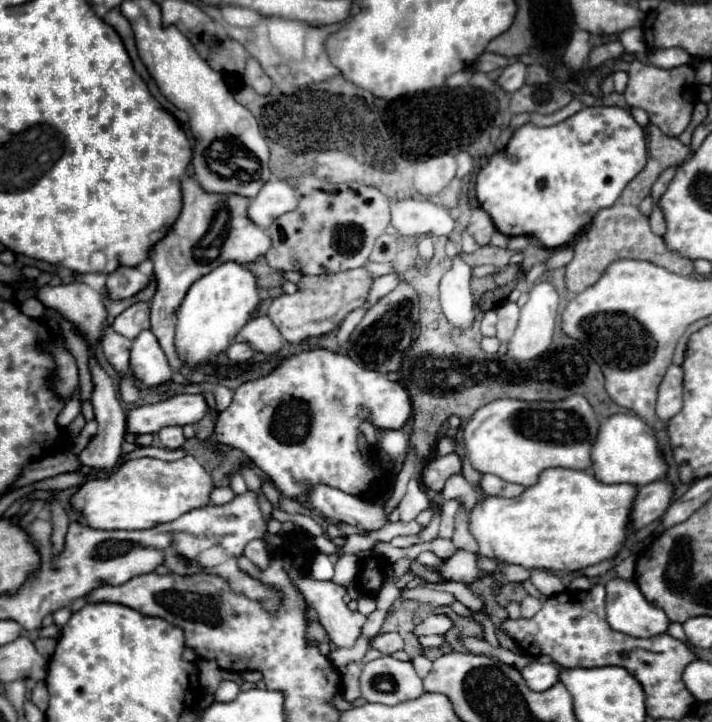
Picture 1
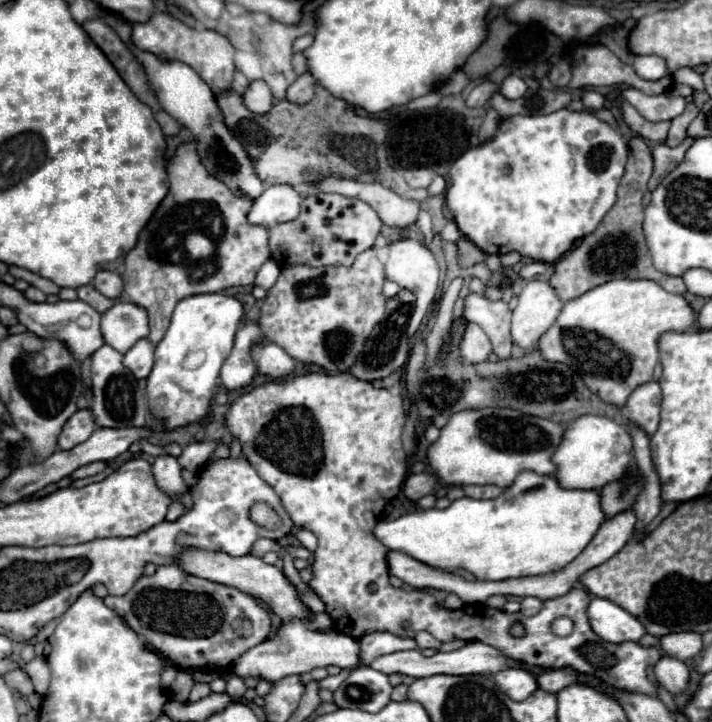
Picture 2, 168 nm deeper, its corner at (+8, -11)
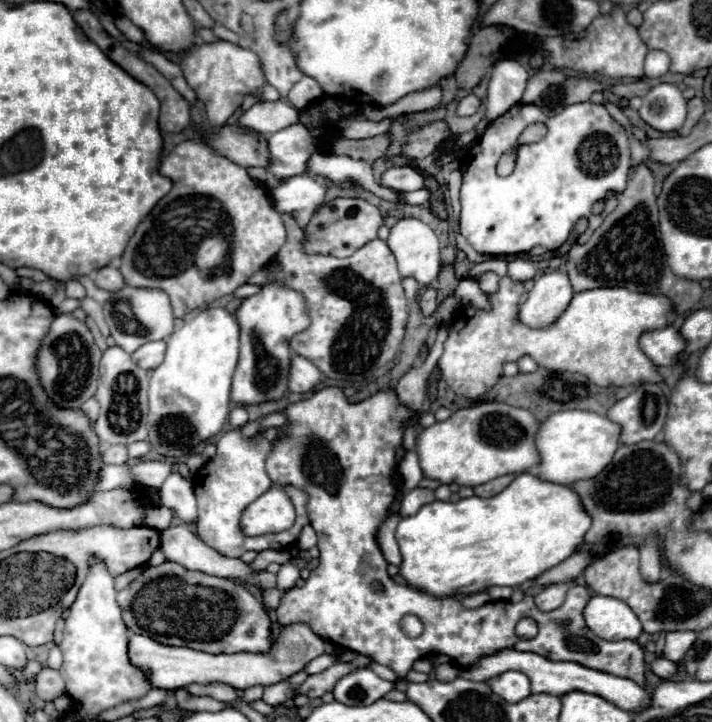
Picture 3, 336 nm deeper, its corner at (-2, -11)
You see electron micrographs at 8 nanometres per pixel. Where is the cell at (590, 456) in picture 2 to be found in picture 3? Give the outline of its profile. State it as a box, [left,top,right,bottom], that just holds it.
[538,409,622,485]

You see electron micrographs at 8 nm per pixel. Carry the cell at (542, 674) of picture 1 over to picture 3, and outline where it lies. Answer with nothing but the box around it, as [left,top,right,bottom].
[490,671,532,703]

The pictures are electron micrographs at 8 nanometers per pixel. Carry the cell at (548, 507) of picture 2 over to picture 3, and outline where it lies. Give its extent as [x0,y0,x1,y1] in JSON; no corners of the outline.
[396,473,592,595]

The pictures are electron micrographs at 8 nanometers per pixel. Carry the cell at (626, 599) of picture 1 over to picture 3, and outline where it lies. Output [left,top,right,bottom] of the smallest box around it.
[584,595,642,641]

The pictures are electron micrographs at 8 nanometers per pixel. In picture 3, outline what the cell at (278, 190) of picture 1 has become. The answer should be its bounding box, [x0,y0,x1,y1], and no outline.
[270,177,326,227]

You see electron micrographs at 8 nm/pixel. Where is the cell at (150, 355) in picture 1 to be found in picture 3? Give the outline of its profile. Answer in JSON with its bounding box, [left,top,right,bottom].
[132,341,166,369]

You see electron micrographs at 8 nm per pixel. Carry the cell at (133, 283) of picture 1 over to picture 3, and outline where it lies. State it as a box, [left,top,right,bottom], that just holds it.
[94,267,124,293]

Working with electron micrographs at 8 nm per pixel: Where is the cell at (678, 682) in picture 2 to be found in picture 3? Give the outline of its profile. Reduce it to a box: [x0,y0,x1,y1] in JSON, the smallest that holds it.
[652,659,678,679]

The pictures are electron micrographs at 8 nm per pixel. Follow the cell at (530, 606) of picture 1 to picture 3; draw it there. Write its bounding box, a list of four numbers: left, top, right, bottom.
[534,585,570,613]

